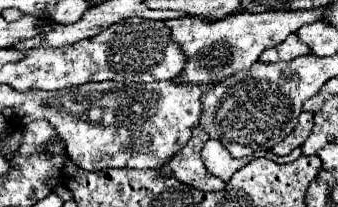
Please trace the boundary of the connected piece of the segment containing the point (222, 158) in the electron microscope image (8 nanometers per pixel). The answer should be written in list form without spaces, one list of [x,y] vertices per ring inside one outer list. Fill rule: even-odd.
[[[208,140],[206,146],[202,148],[202,162],[204,166],[218,178],[222,178],[224,182],[228,182],[232,178],[232,174],[236,170],[240,170],[242,166],[246,166],[252,158],[232,158],[230,152],[226,148],[222,148],[222,144],[218,144],[218,140]]]

